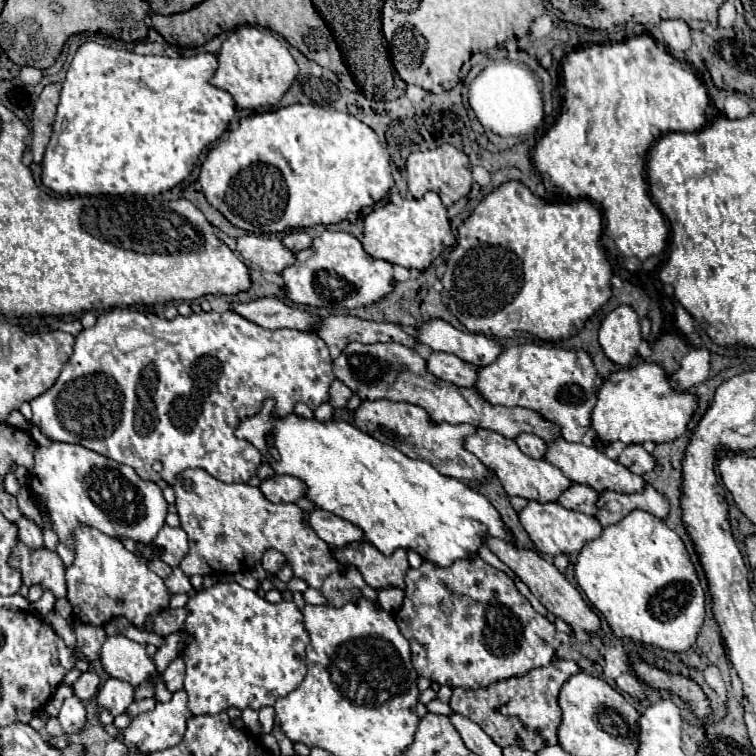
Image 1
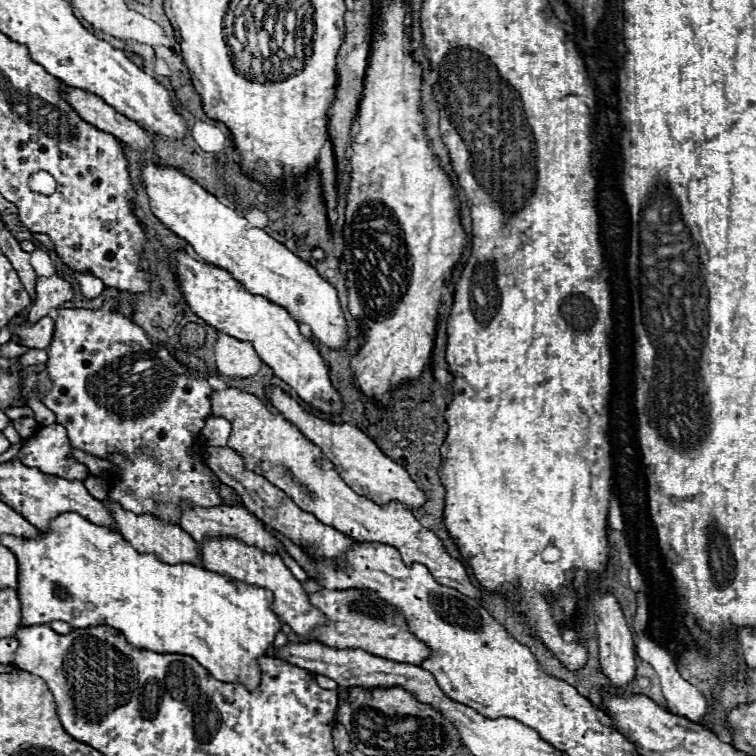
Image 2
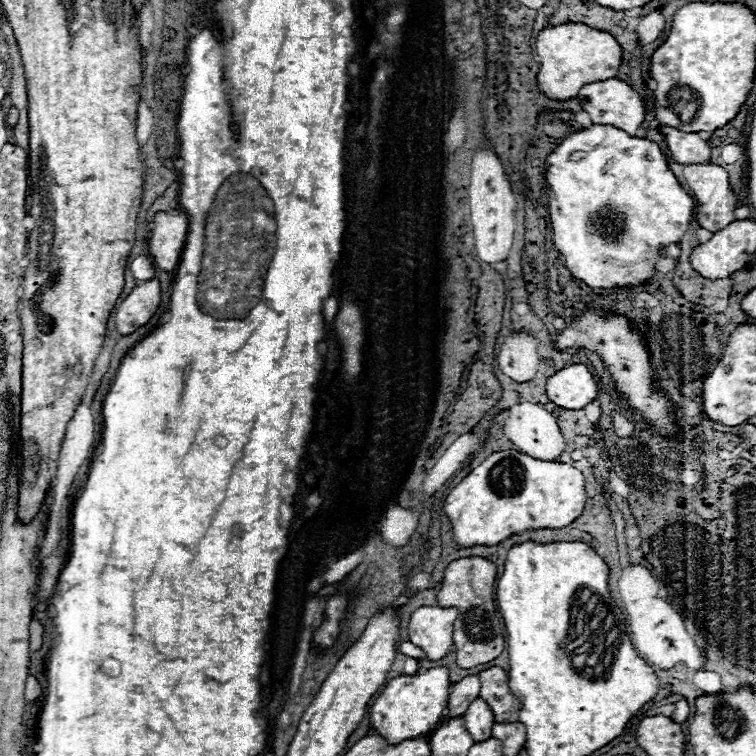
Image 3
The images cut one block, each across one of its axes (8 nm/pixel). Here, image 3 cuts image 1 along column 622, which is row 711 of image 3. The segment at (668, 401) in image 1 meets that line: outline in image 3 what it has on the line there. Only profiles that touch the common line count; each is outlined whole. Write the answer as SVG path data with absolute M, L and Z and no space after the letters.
M430 668L414 676L398 676L384 686L382 694L370 706L370 726L382 734L388 744L400 744L404 740L418 738L432 732L442 722L448 696L450 680L446 668Z

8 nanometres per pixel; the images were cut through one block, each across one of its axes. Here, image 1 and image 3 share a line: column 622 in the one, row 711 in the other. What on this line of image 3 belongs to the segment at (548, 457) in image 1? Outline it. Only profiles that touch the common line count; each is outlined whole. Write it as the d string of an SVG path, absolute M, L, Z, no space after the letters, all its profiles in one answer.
M476 698L476 700L468 706L468 712L464 712L462 720L464 720L464 726L468 728L470 736L474 738L474 742L492 738L494 712L492 712L492 708L488 708L488 704L484 704L484 700Z

